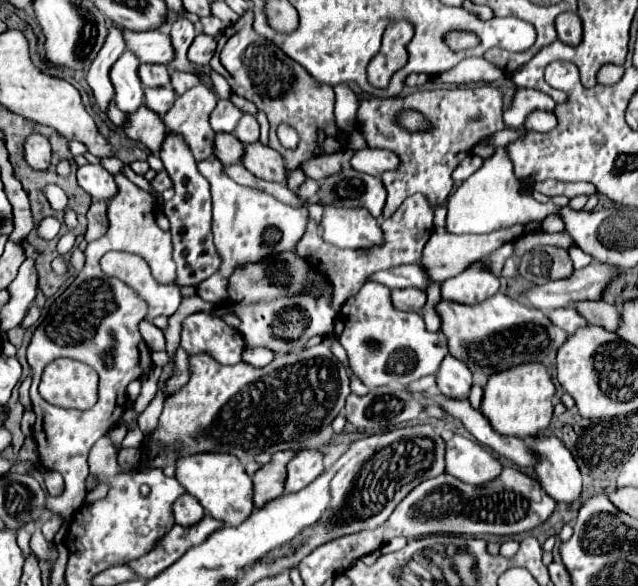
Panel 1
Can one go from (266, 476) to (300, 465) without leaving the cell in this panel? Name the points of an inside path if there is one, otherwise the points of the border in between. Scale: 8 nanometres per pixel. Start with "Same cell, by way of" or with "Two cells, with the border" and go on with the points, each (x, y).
Two cells, with the border (284, 494), (285, 481), (288, 477), (287, 467), (288, 464), (291, 462), (291, 459), (294, 457), (295, 453)

